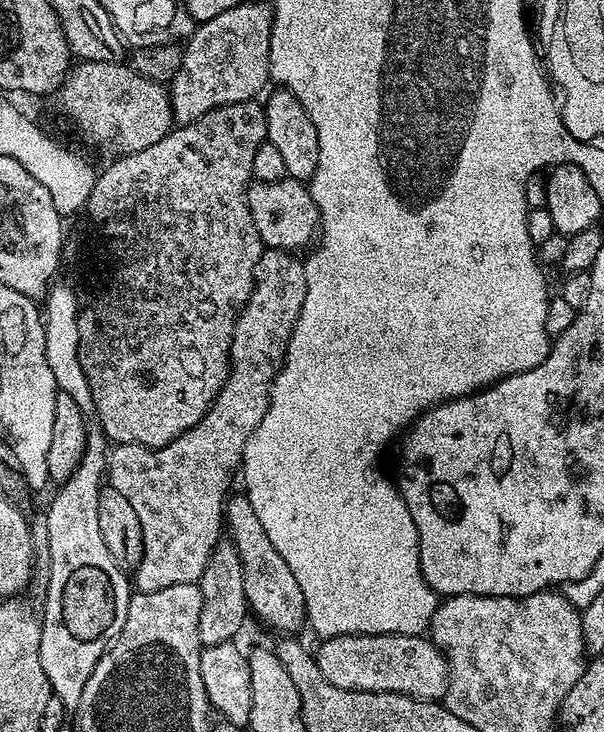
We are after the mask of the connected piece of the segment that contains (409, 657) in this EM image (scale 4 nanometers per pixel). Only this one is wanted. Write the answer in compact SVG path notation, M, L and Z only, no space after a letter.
M335 636L321 643L316 665L330 686L355 692L393 692L439 701L448 685L448 660L431 639L419 636Z

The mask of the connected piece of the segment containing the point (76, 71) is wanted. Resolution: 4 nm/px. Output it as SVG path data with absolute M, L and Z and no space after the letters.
M85 60L77 63L64 77L58 99L61 110L72 119L81 136L88 143L105 148L106 151L112 152L111 154L146 150L146 146L154 146L154 142L162 142L164 135L171 132L174 127L169 89L150 78L142 78L142 74L138 74L124 62Z

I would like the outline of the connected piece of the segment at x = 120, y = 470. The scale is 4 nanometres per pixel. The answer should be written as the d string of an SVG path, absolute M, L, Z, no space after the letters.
M265 248L258 258L250 298L244 303L244 308L236 319L228 355L228 377L208 413L190 430L161 448L117 444L109 451L107 483L118 490L118 494L122 494L130 502L130 506L134 506L134 514L138 514L138 522L142 522L144 549L134 570L136 592L153 592L166 590L166 586L195 584L202 578L202 570L206 570L206 562L220 543L226 528L226 497L229 495L228 487L232 484L232 475L241 471L246 442L250 434L254 434L258 422L262 422L262 414L266 414L270 406L270 390L274 386L274 378L284 365L284 355L292 331L298 322L298 314L302 314L302 302L306 302L304 260L291 252Z

